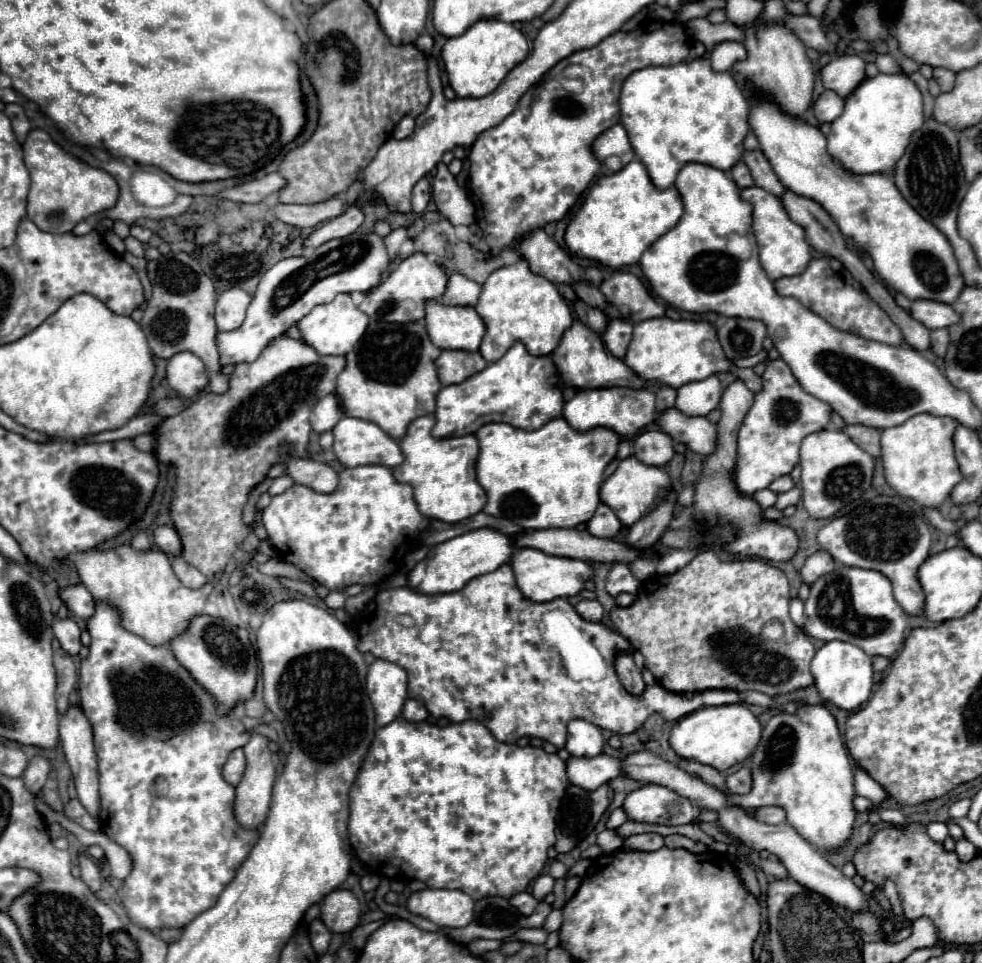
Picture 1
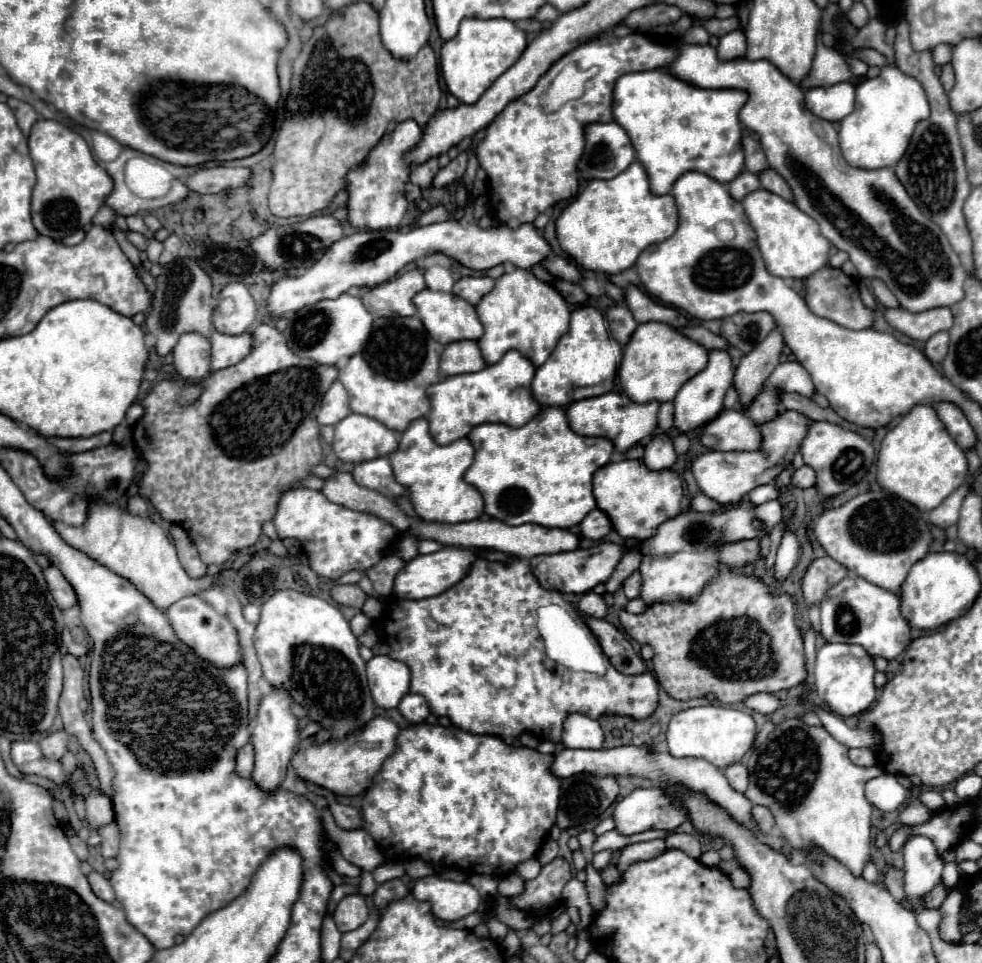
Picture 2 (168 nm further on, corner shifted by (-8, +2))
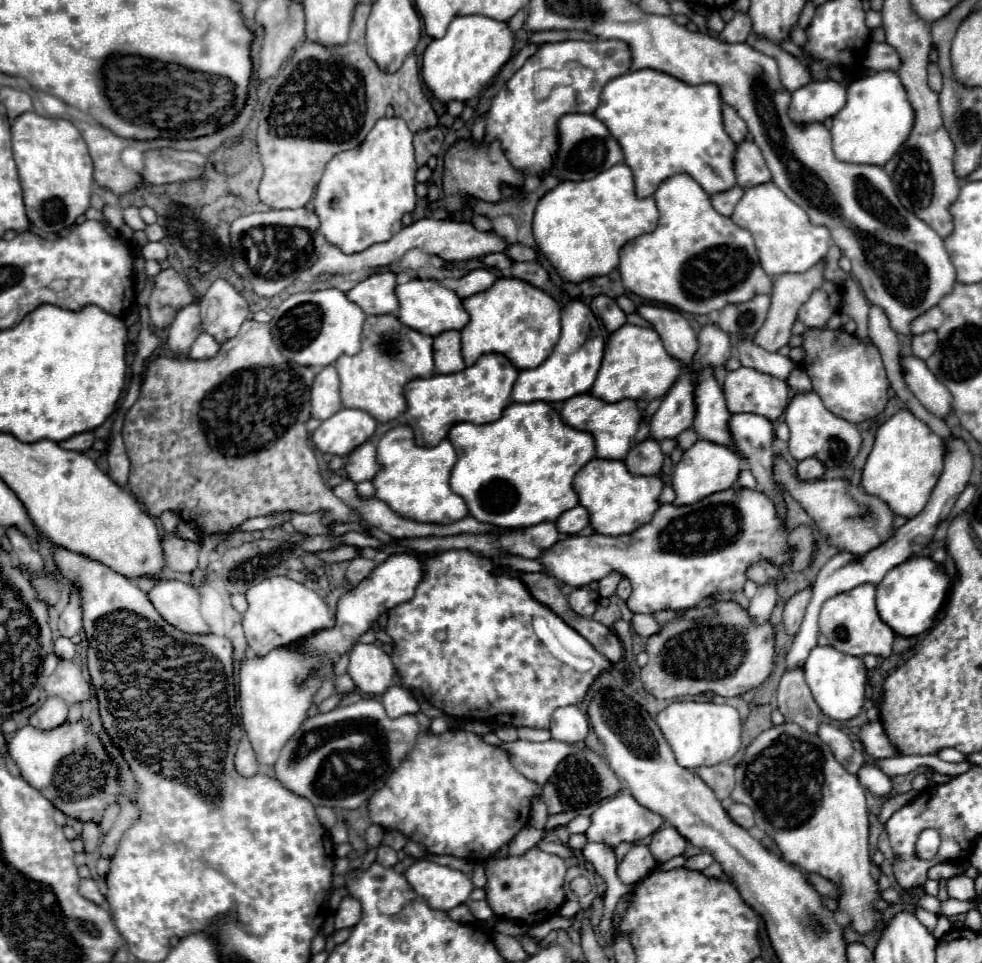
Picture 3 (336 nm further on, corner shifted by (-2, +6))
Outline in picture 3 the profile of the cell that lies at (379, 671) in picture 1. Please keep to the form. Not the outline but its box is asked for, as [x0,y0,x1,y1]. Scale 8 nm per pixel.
[348,643,394,695]

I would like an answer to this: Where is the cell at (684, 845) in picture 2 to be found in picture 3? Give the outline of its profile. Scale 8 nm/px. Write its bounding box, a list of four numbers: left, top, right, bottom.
[648,827,686,863]

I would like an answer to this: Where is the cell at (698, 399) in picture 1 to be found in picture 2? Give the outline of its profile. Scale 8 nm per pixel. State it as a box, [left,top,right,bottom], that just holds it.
[674,351,734,431]

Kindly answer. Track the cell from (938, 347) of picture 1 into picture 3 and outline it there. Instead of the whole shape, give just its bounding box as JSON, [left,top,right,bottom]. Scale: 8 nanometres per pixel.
[912,331,938,359]

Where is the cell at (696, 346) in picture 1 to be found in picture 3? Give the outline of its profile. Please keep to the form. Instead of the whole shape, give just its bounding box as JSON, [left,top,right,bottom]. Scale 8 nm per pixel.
[590,325,682,401]

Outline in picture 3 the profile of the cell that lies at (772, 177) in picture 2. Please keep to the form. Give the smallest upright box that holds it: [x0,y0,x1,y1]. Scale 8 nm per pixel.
[734,139,772,189]

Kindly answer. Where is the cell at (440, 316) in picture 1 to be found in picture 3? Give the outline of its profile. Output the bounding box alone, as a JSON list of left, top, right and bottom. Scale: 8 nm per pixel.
[394,279,468,337]

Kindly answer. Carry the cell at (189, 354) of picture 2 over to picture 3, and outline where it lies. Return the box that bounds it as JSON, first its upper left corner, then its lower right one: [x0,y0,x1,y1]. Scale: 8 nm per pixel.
[168,301,202,355]

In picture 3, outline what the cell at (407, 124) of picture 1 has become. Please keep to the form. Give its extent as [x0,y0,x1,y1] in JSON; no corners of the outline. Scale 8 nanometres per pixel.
[314,117,416,255]

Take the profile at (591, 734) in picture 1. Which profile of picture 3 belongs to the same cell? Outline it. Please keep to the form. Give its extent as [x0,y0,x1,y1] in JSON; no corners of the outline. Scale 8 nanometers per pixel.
[550,705,590,743]

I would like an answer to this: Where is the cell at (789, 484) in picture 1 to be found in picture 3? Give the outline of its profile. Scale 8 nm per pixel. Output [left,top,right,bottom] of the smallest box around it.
[796,457,826,481]

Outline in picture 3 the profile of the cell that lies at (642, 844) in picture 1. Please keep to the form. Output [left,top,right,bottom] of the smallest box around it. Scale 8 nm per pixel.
[618,843,656,885]

